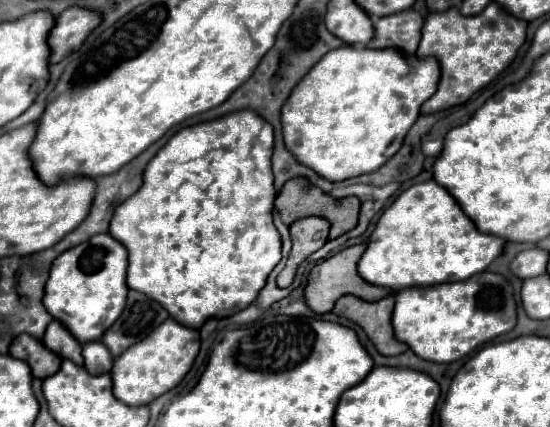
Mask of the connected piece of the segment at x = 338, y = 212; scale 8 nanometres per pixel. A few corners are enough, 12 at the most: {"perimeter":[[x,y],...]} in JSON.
{"perimeter":[[300,179],[274,201],[284,225],[312,215],[330,221],[336,239],[356,227],[360,201],[338,201]]}

